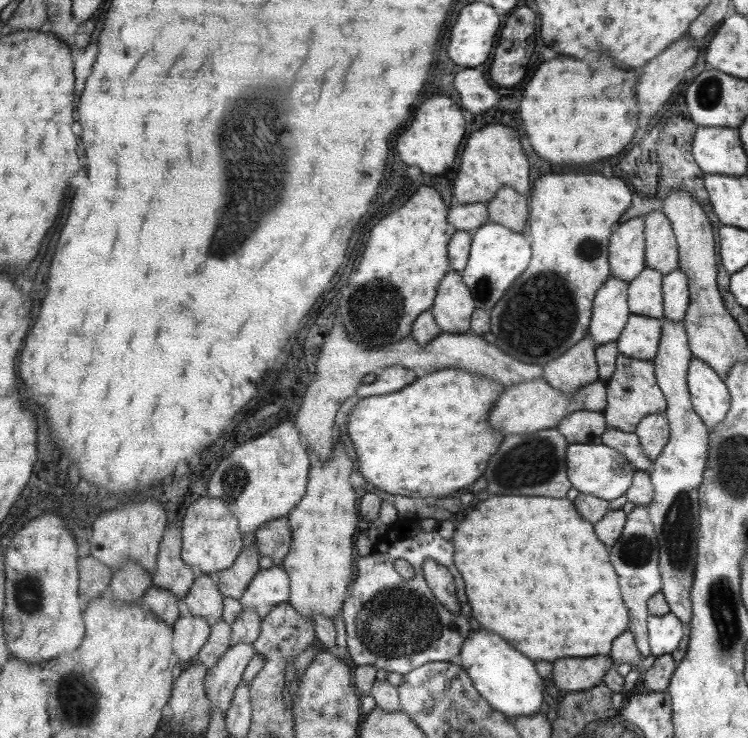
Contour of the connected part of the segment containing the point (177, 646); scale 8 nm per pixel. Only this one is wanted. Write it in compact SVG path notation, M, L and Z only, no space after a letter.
M179 615L173 624L174 652L182 662L186 662L196 656L200 648L208 640L211 633L209 622L202 617Z

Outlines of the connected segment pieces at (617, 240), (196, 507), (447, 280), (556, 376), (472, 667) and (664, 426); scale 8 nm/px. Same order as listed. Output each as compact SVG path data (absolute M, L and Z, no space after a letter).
M638 216L619 225L610 238L610 270L614 278L632 282L641 276L645 262L645 216Z
M205 494L188 508L182 521L181 535L184 539L181 558L189 563L197 574L208 575L230 569L243 549L240 520L221 498L212 498Z
M460 273L446 274L431 311L438 326L448 334L465 334L472 329L472 316L477 309Z
M588 336L560 358L544 366L543 378L564 394L573 395L582 386L600 380L597 343Z
M476 630L474 634L469 634L465 638L460 658L461 666L465 667L473 679L473 685L494 710L511 718L525 717L536 714L544 704L542 678L536 674L534 662L514 650L498 634L492 634L488 630Z
M652 414L638 423L636 432L644 452L653 460L662 454L672 436L669 419L666 414Z

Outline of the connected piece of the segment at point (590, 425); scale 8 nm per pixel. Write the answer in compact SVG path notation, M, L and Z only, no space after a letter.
M582 410L566 417L557 429L572 444L602 444L602 434L606 432L607 420L600 412Z

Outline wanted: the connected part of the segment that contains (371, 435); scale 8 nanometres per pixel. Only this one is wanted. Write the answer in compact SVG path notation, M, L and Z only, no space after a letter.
M445 368L442 370L437 370L433 373L420 373L417 379L405 386L400 390L400 392L393 392L390 394L370 396L370 398L359 399L359 403L356 405L354 410L350 411L350 418L348 418L348 432L350 432L350 440L354 442L356 446L356 452L358 452L358 460L360 460L360 472L362 476L366 478L366 482L374 484L376 488L388 492L388 494L402 494L402 496L408 496L408 498L426 498L426 496L448 496L468 484L474 484L482 472L486 470L492 454L498 450L500 442L504 440L504 434L502 432L496 432L492 430L490 422L488 422L488 416L494 408L494 404L497 404L497 400L505 392L506 387L497 380L493 378L485 377L484 375L479 375L476 373L471 373L470 371L465 371L457 368Z

